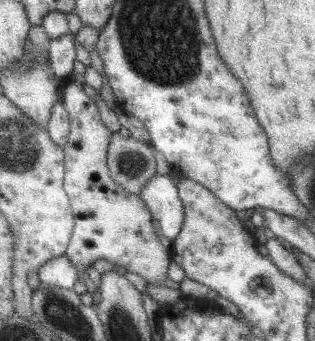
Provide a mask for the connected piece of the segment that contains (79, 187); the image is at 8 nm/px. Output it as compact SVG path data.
M71 82L58 93L69 119L67 141L62 146L62 187L74 216L64 256L78 272L85 271L96 260L105 260L125 272L134 272L152 286L163 287L170 254L166 243L155 235L151 213L141 197L123 190L109 174L106 158L111 131L102 123L95 103L80 84Z

